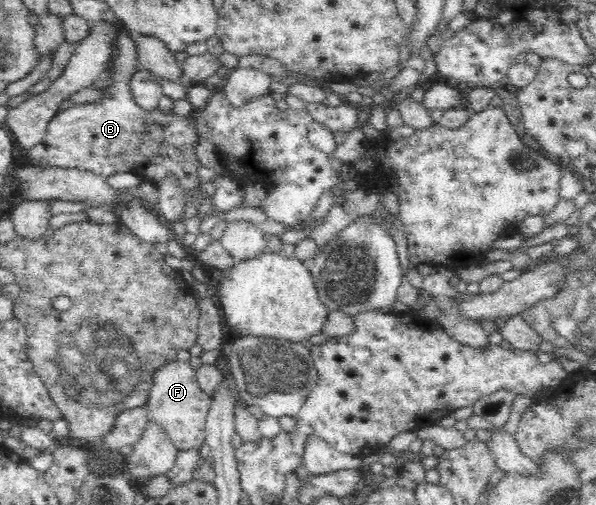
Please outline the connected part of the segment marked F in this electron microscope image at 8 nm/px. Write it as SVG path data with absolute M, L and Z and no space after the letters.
M176 359L162 365L155 373L151 393L147 401L149 419L153 419L165 428L177 449L197 451L205 443L204 421L212 404L212 396L201 389L196 370L189 361Z

